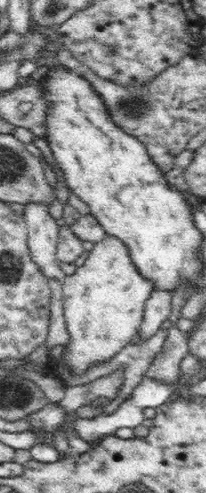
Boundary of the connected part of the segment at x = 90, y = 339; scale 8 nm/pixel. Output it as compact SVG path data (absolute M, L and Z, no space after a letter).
M107 236L94 244L84 265L81 265L73 275L65 277L62 284L62 307L65 327L69 334L69 340L63 345L62 350L63 367L72 376L80 376L90 367L109 361L126 345L131 344L143 321L145 302L148 301L155 285L140 275L129 257L127 246L113 236Z

